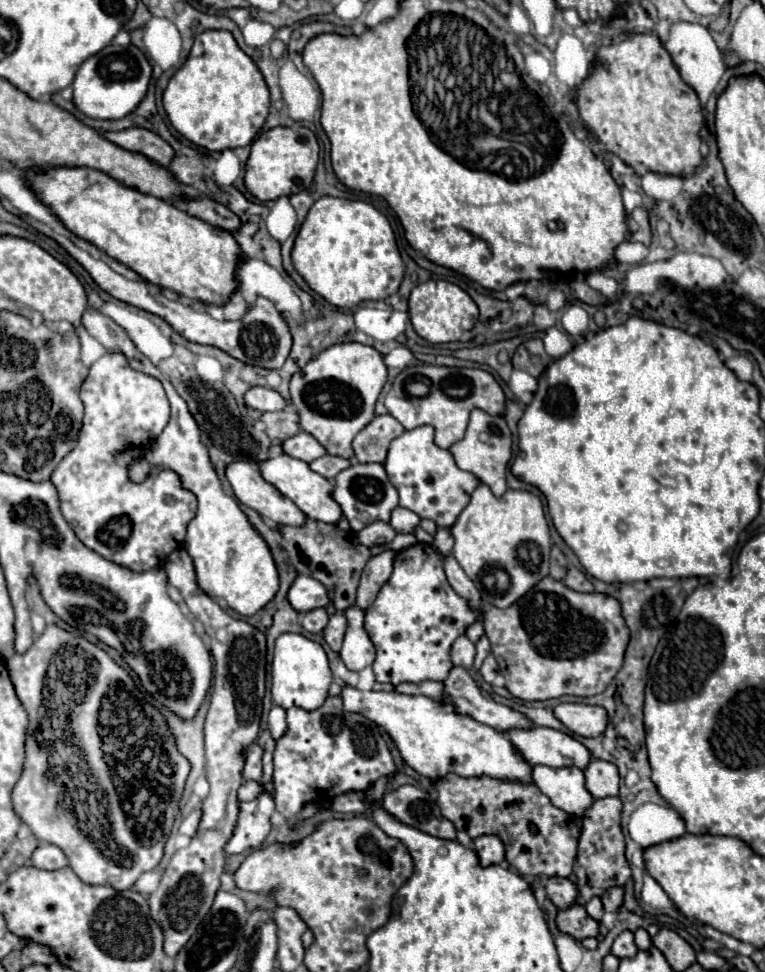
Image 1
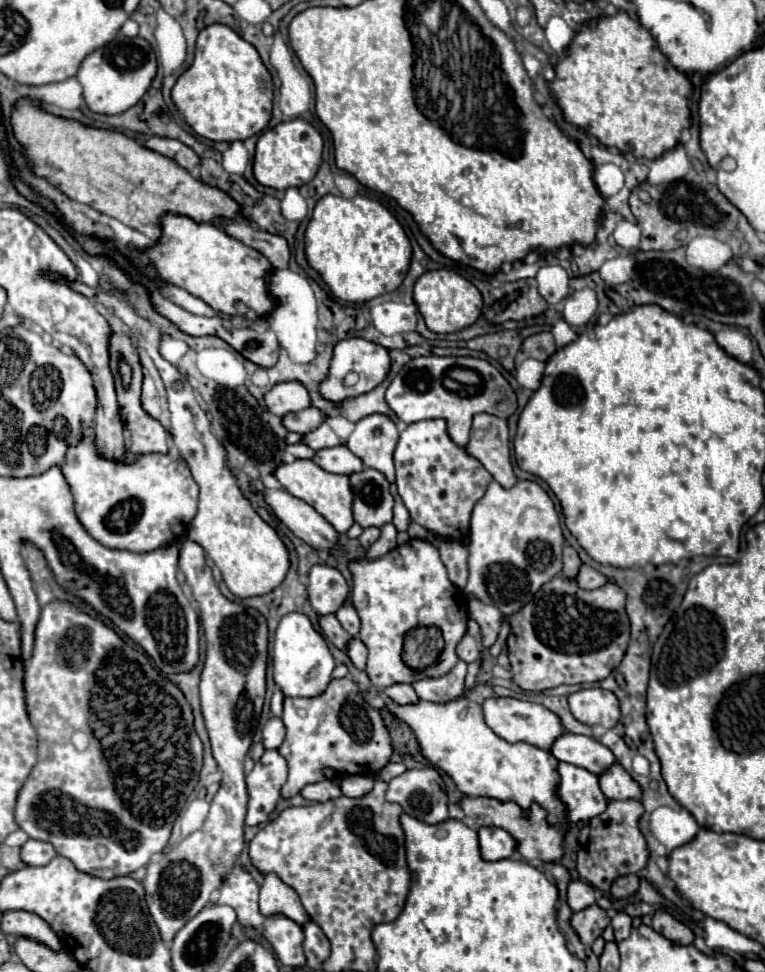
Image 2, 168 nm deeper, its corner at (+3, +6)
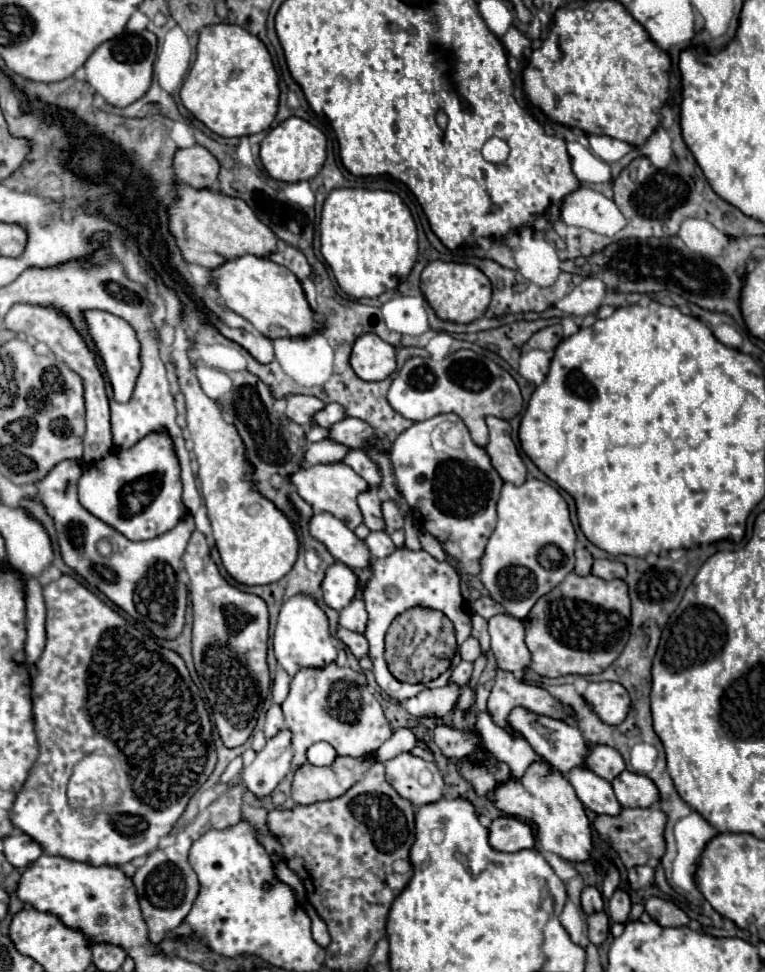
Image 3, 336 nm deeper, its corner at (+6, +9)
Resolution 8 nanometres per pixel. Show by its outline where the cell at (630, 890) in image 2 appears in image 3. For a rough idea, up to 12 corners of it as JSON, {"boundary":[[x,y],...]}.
{"boundary":[[648,865],[628,871],[628,887],[642,889],[654,879]]}

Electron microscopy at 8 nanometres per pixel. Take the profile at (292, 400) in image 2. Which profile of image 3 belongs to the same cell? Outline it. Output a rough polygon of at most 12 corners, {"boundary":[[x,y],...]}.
{"boundary":[[288,393],[286,417],[310,425],[310,415],[324,407],[310,395]]}

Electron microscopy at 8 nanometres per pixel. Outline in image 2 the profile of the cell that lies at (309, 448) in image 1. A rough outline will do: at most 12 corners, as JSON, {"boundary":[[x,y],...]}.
{"boundary":[[329,424],[307,432],[303,442],[313,450],[345,444]]}

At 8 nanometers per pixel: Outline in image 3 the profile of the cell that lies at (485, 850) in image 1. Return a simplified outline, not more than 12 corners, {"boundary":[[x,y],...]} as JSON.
{"boundary":[[516,817],[490,823],[490,847],[516,853],[534,847],[532,829]]}

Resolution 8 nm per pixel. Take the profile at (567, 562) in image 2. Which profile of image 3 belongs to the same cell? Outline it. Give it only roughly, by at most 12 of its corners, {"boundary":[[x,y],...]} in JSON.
{"boundary":[[576,547],[576,575],[590,575],[592,555],[582,547]]}

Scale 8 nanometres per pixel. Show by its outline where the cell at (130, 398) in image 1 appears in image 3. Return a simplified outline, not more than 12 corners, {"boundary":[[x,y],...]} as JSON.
{"boundary":[[166,433],[100,459],[80,505],[130,541],[186,515]]}

